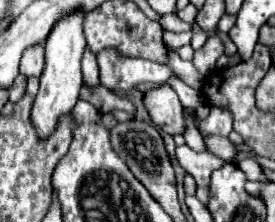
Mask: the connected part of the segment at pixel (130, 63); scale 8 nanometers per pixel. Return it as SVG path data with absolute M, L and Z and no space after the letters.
M104 48L96 54L100 68L100 84L114 92L128 92L138 82L166 82L172 70L144 58L126 58L114 48Z

